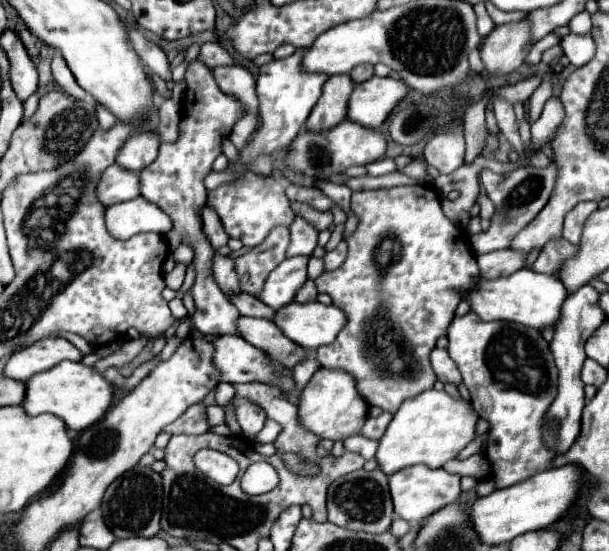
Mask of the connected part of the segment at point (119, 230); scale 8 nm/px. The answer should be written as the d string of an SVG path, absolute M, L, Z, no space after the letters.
M143 196L109 206L105 212L107 230L113 238L127 240L141 232L167 234L171 230L169 216Z

